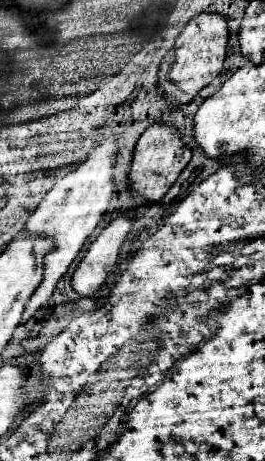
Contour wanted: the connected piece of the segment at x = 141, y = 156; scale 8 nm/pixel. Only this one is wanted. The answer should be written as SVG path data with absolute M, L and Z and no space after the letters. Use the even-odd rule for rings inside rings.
M153 123L151 127L147 127L135 145L133 167L129 171L129 181L135 195L147 203L159 201L169 191L169 187L177 181L179 173L185 169L191 157L193 157L193 151L185 145L183 135L173 125Z

